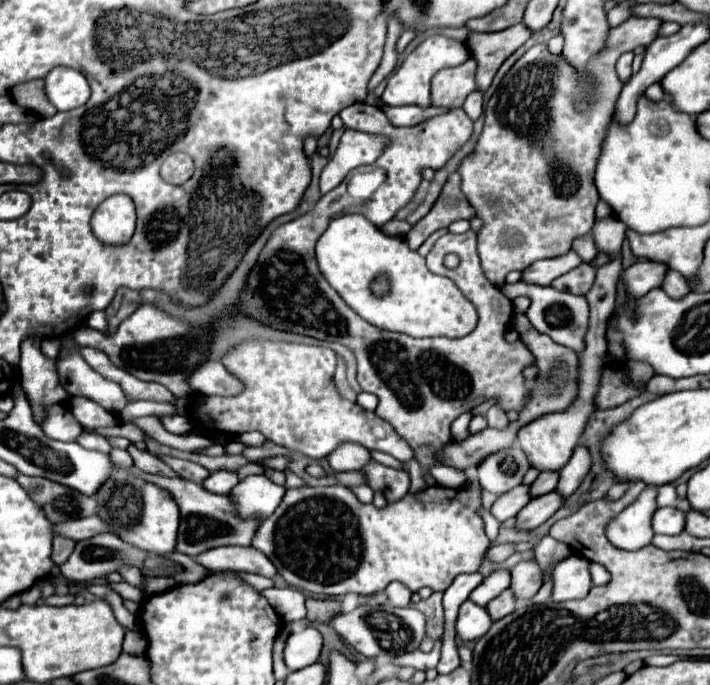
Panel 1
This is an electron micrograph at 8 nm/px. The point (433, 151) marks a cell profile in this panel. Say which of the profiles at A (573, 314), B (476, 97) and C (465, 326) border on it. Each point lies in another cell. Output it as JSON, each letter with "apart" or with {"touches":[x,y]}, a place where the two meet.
{"A":{"touches":[504,294]},"B":{"touches":[466,113]},"C":{"touches":[426,267]}}

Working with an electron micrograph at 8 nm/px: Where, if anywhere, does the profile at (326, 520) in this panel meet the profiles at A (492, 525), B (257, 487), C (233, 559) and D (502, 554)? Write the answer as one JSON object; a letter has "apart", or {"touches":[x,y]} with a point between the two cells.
{"A":{"touches":[484,526]},"B":{"touches":[276,506]},"C":{"touches":[266,557]},"D":{"touches":[486,550]}}

